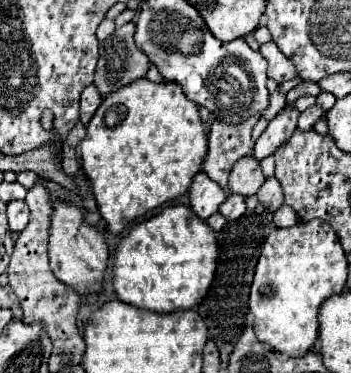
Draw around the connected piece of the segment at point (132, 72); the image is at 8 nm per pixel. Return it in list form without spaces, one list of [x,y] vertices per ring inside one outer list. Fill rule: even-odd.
[[[134,23],[116,27],[114,33],[100,43],[100,47],[112,47],[112,51],[102,51],[94,75],[94,85],[102,97],[146,77],[150,59],[134,43]],[[108,61],[112,61],[112,71]]]

